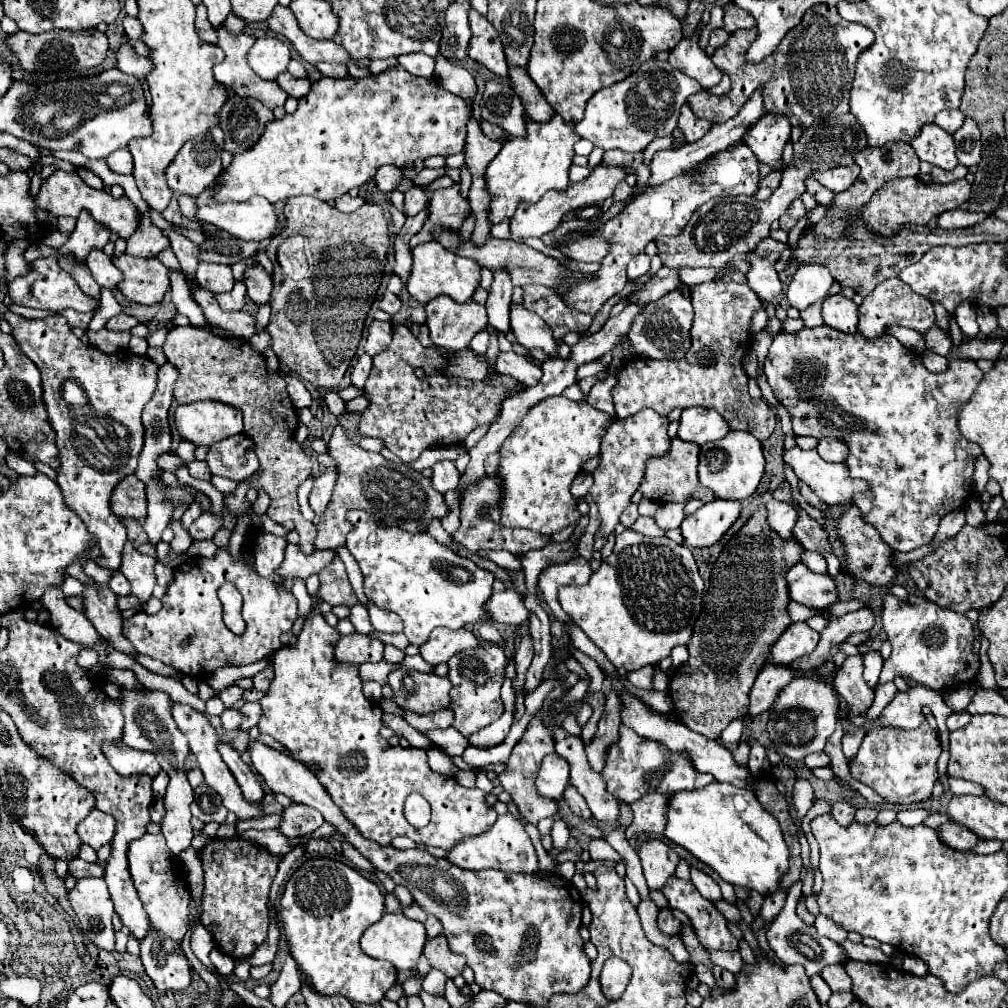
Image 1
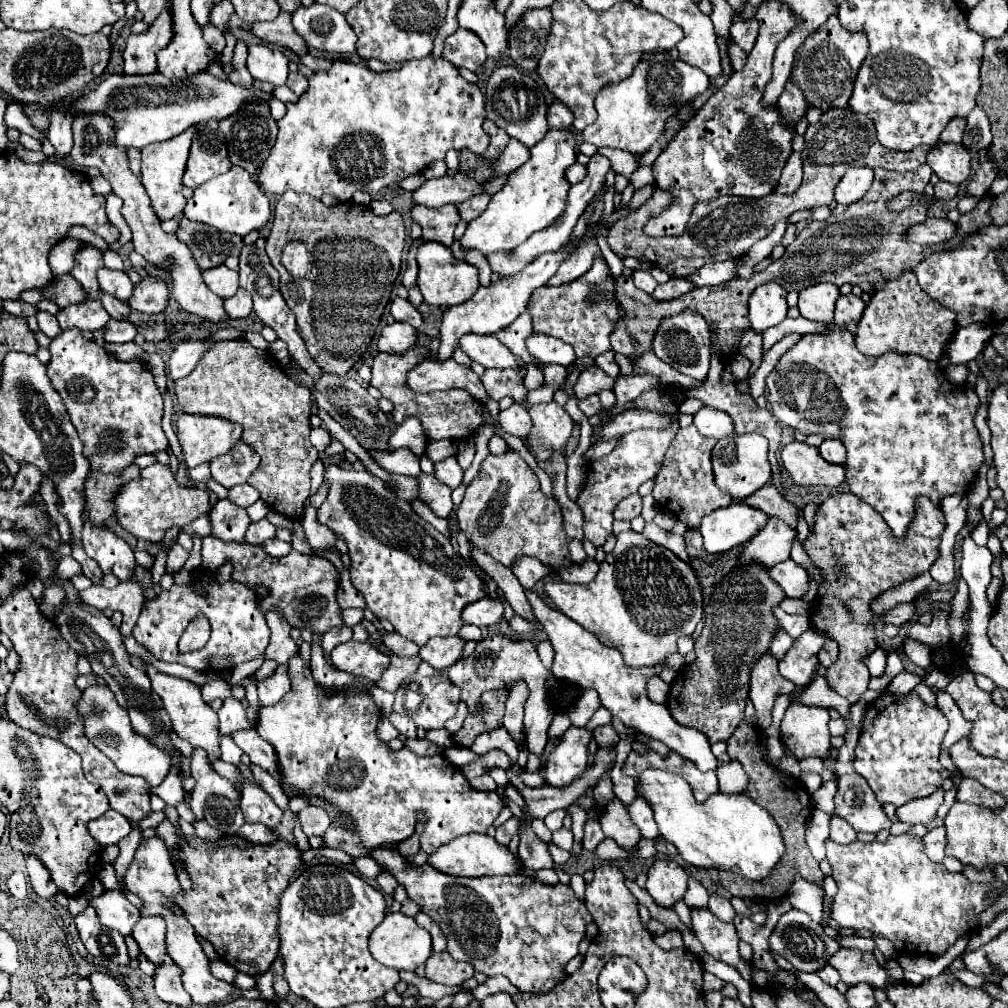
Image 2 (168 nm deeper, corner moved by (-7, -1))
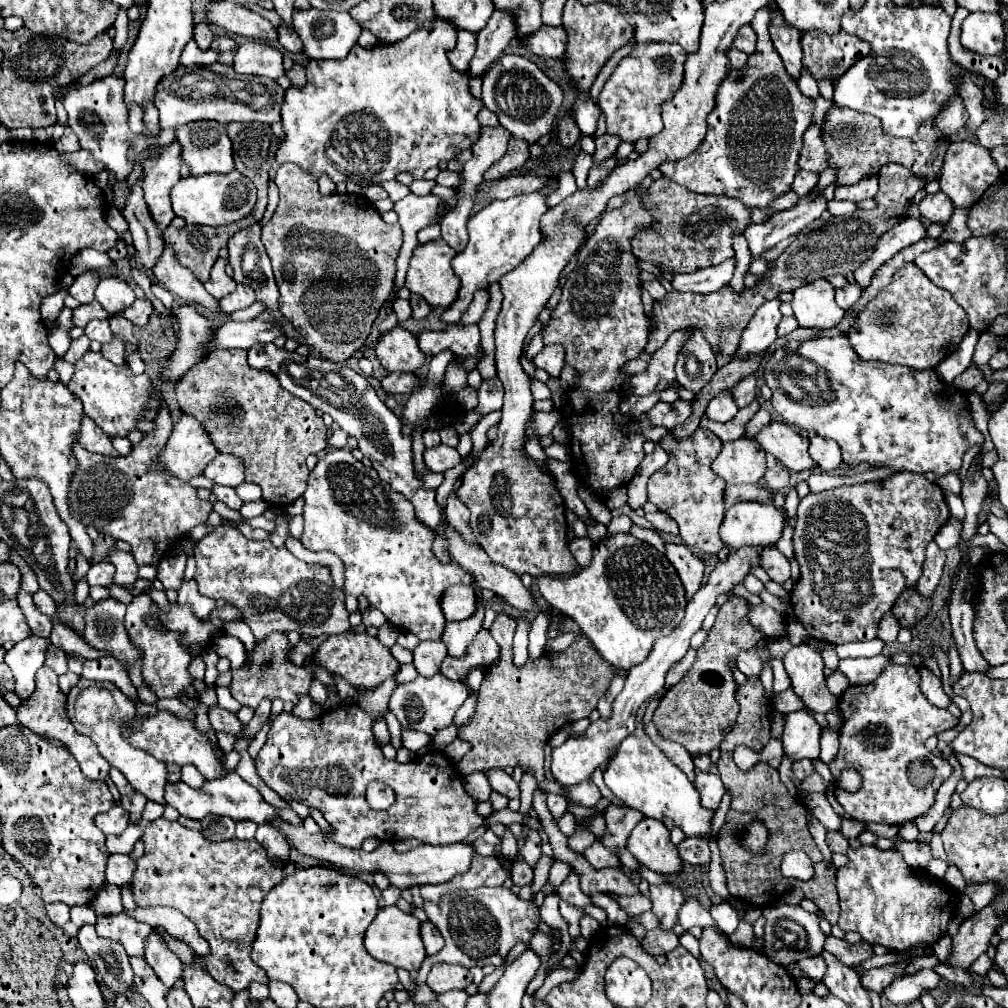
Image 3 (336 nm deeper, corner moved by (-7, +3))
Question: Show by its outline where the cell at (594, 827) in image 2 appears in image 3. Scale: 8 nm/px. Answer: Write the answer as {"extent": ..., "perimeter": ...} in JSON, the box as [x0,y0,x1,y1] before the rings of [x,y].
{"extent":[584,841,620,869],"perimeter":[[[594,841],[586,851],[584,851],[584,857],[592,863],[592,867],[596,869],[602,869],[602,867],[618,867],[620,861],[618,857],[606,847],[602,845],[602,841]]]}

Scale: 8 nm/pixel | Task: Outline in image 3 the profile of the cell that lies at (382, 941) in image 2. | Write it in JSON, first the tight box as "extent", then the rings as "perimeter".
{"extent":[364,907,426,971],"perimeter":[[[382,907],[376,915],[376,919],[370,923],[366,929],[364,937],[364,947],[368,953],[384,963],[390,963],[394,967],[404,967],[406,971],[420,969],[426,951],[422,945],[422,935],[420,935],[420,921],[412,913],[404,913],[398,907]]]}

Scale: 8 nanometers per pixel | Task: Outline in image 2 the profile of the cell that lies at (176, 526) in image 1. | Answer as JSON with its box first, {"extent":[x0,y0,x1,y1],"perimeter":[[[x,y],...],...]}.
{"extent":[166,543,188,575],"perimeter":[[[176,543],[176,545],[170,549],[170,553],[168,553],[168,561],[166,561],[166,573],[174,575],[176,571],[180,571],[180,569],[184,567],[186,559],[188,559],[188,551],[186,551],[186,549],[184,549],[180,543]]]}

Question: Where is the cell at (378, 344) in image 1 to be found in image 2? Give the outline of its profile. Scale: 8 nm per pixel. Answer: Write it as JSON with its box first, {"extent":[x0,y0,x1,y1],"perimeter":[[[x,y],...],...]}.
{"extent":[378,323,416,355],"perimeter":[[[392,323],[382,329],[378,349],[390,355],[402,355],[416,345],[416,329],[408,323]]]}

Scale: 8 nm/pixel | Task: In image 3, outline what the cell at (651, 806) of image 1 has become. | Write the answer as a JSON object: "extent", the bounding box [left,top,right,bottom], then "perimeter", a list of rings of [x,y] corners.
{"extent":[602,805,644,853],"perimeter":[[[608,805],[606,807],[606,825],[608,831],[602,837],[604,845],[608,845],[608,849],[612,849],[614,853],[618,853],[618,847],[626,845],[626,839],[630,835],[630,831],[634,829],[634,825],[644,817],[644,813],[640,813],[638,809],[632,807],[618,807],[618,805]]]}

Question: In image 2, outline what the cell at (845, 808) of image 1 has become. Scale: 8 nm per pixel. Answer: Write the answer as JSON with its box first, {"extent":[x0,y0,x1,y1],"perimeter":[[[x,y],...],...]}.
{"extent":[830,817,856,845],"perimeter":[[[832,817],[830,839],[836,841],[838,845],[850,845],[856,839],[856,831],[842,817]]]}

